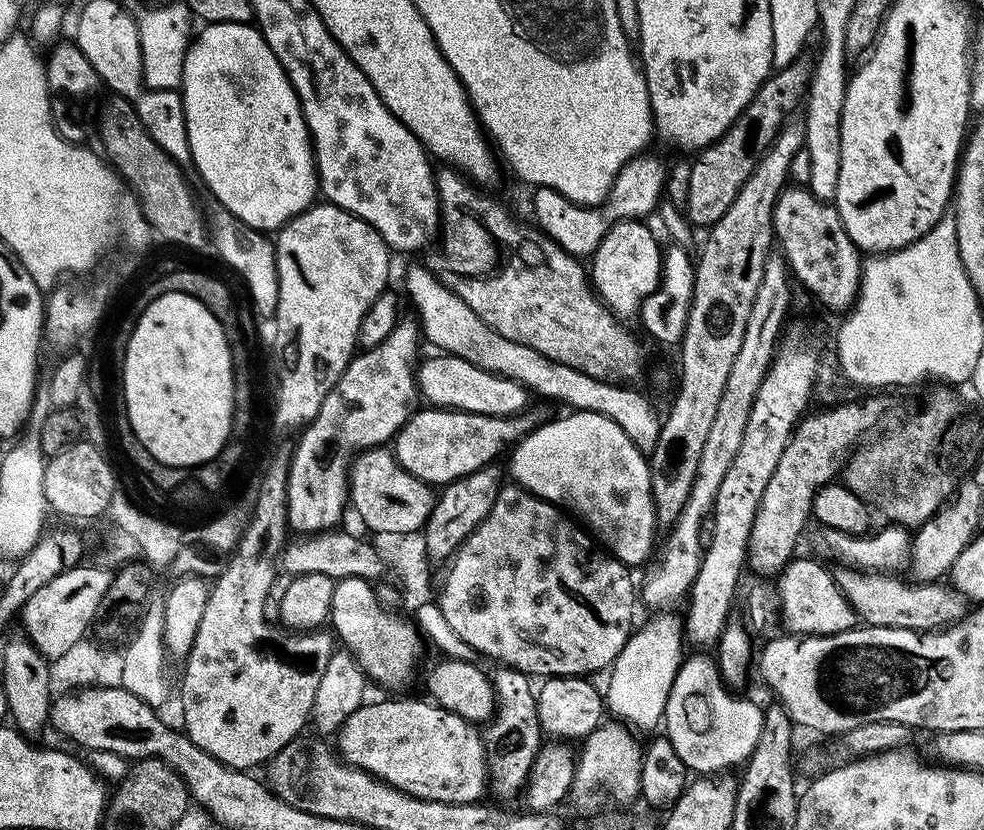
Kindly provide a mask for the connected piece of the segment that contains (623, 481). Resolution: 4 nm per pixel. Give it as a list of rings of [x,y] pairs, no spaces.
[[[583,410],[569,413],[561,420],[549,419],[511,449],[511,479],[561,509],[572,507],[571,511],[617,560],[629,566],[640,564],[658,533],[649,461],[611,415]]]

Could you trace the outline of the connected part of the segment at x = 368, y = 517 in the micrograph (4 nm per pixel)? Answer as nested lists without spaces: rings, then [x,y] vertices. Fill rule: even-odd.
[[[381,446],[368,448],[353,457],[349,467],[349,501],[371,533],[406,534],[423,529],[434,503],[434,492],[429,485],[405,470],[391,449]]]

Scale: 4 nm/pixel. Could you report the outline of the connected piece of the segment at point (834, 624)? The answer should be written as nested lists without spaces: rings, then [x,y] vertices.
[[[793,558],[784,565],[784,571],[779,573],[777,584],[774,584],[774,596],[778,601],[778,616],[789,633],[798,636],[829,636],[839,632],[849,632],[857,627],[858,617],[856,611],[846,602],[842,590],[838,590],[835,575],[831,571],[827,572],[816,560],[800,560]]]

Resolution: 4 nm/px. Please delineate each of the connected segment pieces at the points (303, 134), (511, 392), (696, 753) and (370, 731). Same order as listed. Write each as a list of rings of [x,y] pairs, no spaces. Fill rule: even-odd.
[[[205,23],[201,28],[184,55],[182,81],[186,130],[195,171],[200,171],[205,186],[216,195],[219,207],[230,210],[230,214],[258,232],[275,233],[293,216],[311,208],[318,196],[314,149],[300,100],[259,28],[251,23]]]
[[[435,354],[417,365],[417,391],[429,405],[452,411],[486,414],[487,416],[513,416],[528,405],[529,391],[514,379],[494,375],[474,366],[469,360],[451,354]]]
[[[694,652],[681,661],[667,695],[662,724],[664,734],[687,771],[714,776],[743,765],[751,756],[763,726],[763,707],[734,695],[722,680],[719,665],[709,653]]]
[[[387,700],[363,703],[354,710],[334,736],[335,747],[344,763],[353,764],[384,783],[426,801],[447,804],[479,803],[487,795],[489,778],[481,731],[475,723],[463,720],[435,702],[424,700]]]

